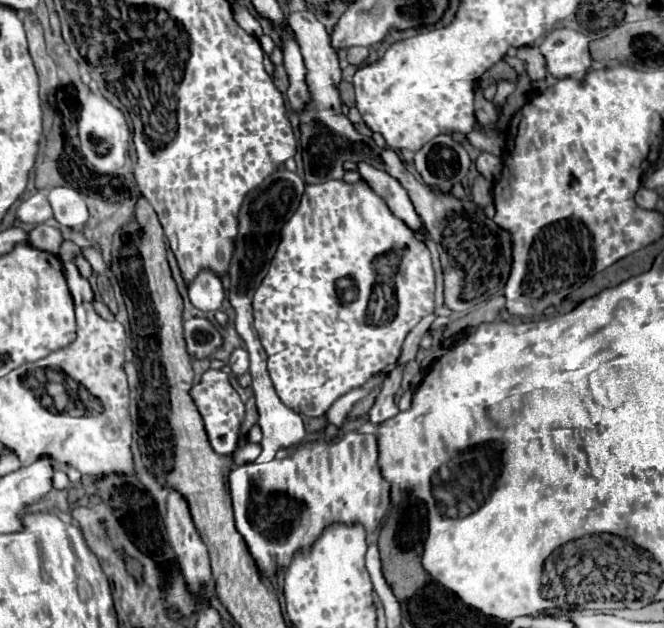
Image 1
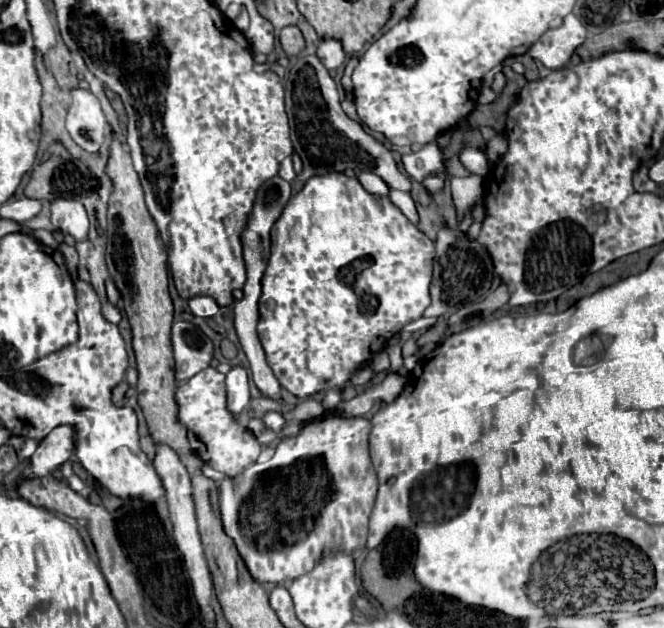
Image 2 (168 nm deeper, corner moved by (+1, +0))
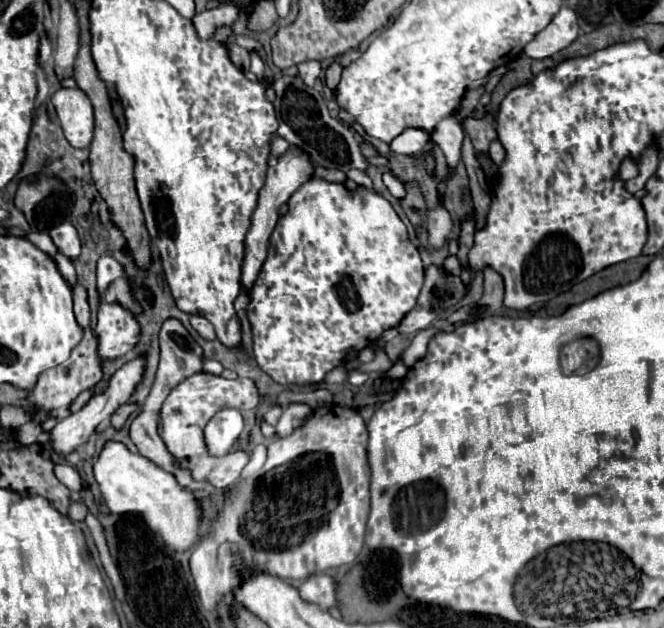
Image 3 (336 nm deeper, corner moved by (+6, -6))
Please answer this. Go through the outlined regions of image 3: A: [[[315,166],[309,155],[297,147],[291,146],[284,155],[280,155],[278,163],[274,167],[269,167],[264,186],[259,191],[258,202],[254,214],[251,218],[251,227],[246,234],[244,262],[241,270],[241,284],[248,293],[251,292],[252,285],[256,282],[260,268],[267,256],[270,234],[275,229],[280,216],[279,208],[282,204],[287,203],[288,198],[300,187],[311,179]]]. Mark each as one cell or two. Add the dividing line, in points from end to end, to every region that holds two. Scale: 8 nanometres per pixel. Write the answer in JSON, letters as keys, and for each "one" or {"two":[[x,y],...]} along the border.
{"A":"one"}

